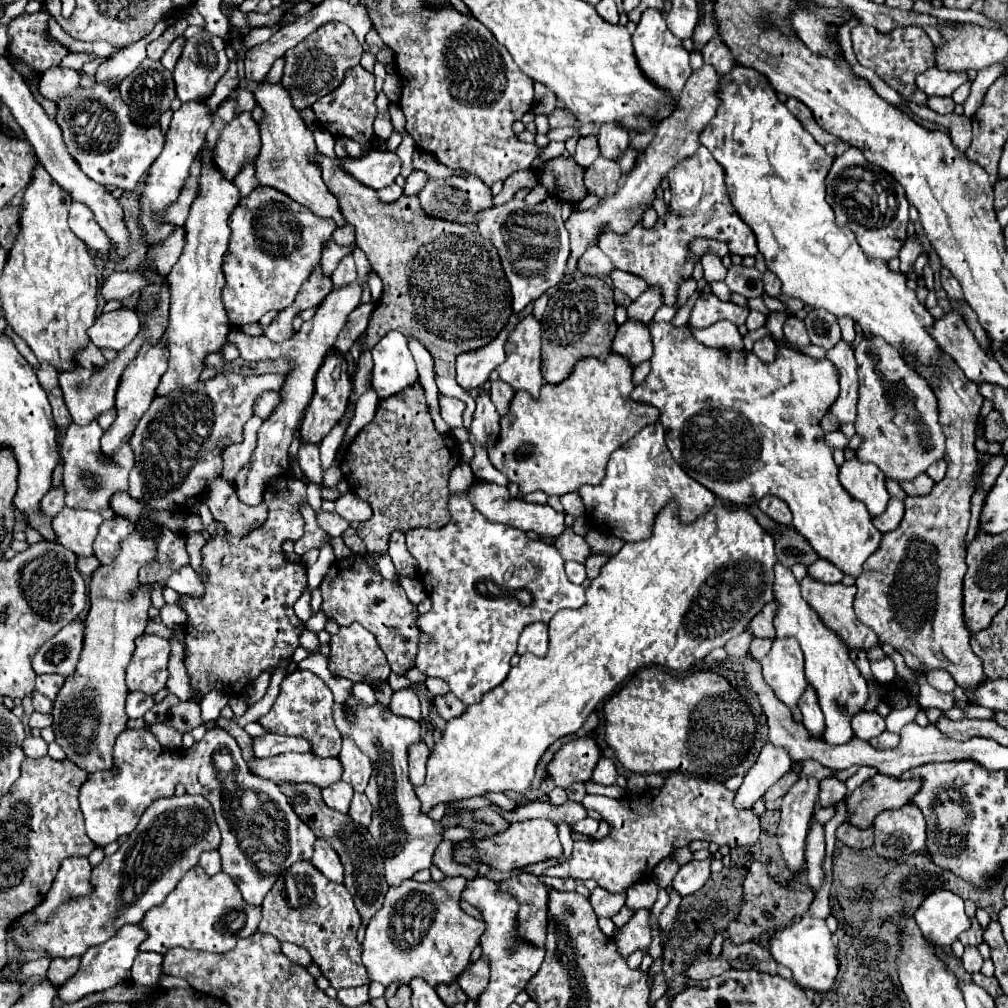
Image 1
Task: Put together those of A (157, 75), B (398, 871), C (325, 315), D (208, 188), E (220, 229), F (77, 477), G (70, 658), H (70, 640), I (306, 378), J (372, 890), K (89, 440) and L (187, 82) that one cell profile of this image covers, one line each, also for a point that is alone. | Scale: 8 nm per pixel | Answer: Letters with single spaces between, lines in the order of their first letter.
A
B
C I
D E
F K
G H
J
L

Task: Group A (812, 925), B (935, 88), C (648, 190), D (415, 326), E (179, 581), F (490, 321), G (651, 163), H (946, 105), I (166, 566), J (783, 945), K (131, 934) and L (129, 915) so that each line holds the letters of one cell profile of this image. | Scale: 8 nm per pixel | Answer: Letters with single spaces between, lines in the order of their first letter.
A J
B
C G
D F
E
H
I
K
L

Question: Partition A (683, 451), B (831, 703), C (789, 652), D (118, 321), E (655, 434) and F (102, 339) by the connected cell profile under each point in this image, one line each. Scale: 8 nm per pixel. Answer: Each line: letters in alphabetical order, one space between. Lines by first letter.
A
B
C
D F
E

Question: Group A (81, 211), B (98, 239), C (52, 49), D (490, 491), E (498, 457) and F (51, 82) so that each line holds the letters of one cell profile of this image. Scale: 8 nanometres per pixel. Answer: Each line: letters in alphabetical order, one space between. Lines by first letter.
A B
C
D
E
F

